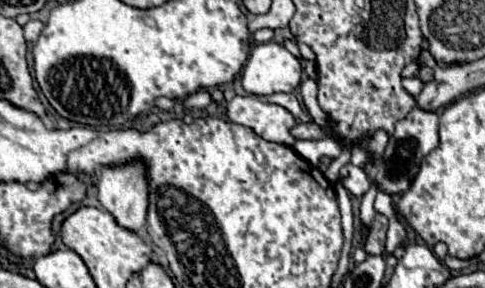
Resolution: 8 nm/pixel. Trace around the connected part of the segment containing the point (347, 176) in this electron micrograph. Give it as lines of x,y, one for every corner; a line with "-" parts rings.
352,163
344,165
340,169
340,177
342,179
342,185
352,193
352,195
362,195
364,191
370,189
370,181
366,177
366,173
360,169
360,167
354,167

